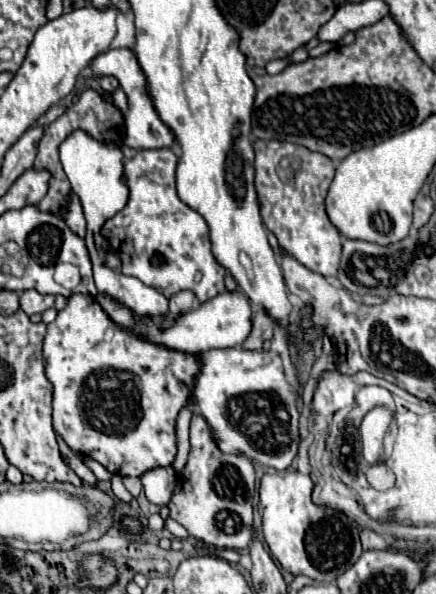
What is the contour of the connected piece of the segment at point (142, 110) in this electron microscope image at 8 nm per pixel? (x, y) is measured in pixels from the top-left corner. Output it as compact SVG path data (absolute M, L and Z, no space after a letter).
M118 48L118 50L108 50L100 54L98 58L92 60L92 77L113 76L118 78L120 88L128 96L128 112L124 115L124 144L136 150L142 148L170 148L176 138L164 122L160 122L160 116L156 114L156 108L152 106L152 98L148 98L148 86L144 72L140 70L140 64L136 62L136 54L130 48Z

